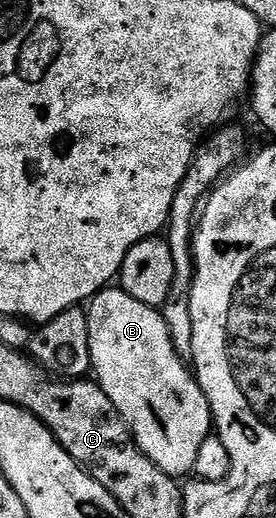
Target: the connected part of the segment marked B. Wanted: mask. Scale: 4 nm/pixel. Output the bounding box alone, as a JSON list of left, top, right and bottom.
[86,285,212,477]

